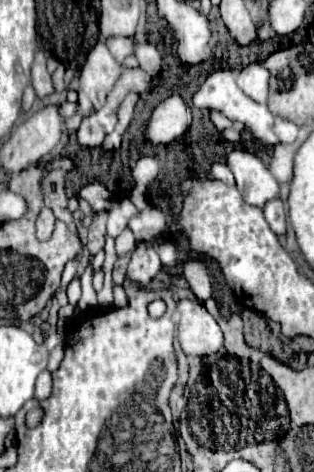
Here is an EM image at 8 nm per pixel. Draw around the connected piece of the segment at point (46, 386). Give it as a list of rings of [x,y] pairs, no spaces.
[[[46,369],[36,379],[36,391],[34,391],[34,395],[36,395],[38,401],[42,401],[42,399],[50,397],[50,391],[52,391],[52,377],[50,377],[50,371]]]

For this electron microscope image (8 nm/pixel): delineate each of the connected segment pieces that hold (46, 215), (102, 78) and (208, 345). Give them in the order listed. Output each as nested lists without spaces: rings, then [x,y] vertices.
[[[44,207],[44,209],[38,213],[38,219],[36,219],[36,231],[38,231],[38,239],[40,239],[40,241],[44,241],[44,239],[48,239],[48,237],[52,235],[54,221],[56,221],[56,217],[54,217],[54,213],[52,213],[50,209]]]
[[[98,41],[82,67],[80,75],[80,93],[78,93],[78,113],[66,119],[66,133],[72,133],[80,127],[80,119],[94,113],[104,105],[106,95],[120,77],[122,67],[114,61],[104,41]]]
[[[198,299],[178,301],[178,341],[186,355],[212,355],[222,347],[222,331]]]

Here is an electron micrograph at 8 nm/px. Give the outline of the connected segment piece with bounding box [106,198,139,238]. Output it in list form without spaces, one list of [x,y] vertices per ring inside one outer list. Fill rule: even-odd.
[[[125,198],[124,202],[118,202],[109,212],[106,224],[108,235],[116,238],[118,232],[123,231],[132,216],[138,215],[139,210],[130,199]]]

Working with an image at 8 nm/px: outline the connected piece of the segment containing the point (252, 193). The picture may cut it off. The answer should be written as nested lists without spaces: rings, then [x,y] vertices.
[[[234,149],[228,153],[226,163],[236,177],[236,185],[246,203],[264,207],[268,199],[278,197],[278,181],[254,153],[246,149]]]

